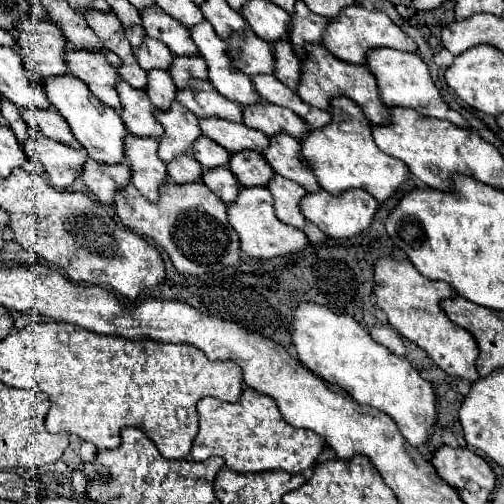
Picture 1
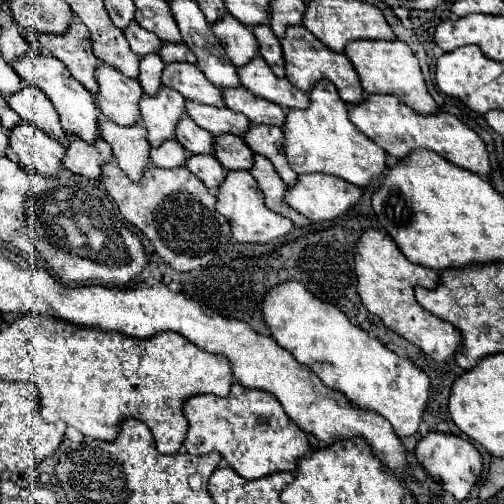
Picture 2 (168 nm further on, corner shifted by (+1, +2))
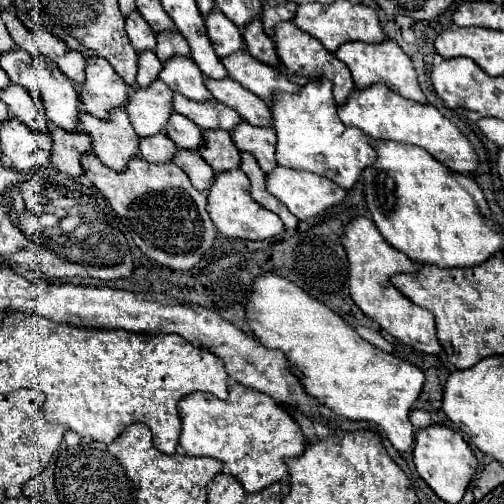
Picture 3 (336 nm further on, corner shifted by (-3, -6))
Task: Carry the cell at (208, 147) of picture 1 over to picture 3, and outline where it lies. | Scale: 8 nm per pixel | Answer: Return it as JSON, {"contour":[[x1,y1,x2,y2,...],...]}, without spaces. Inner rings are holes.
{"contour":[[174,112,170,116,166,134,176,142,178,148,184,148,184,150,198,150,200,144,204,142,200,128,192,120,188,120,186,116,182,116,178,112]]}

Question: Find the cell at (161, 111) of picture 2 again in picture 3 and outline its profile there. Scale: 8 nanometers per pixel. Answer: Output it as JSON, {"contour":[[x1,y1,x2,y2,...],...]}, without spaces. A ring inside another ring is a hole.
{"contour":[[154,80,154,84,148,86,146,90,134,84,126,112,140,138,166,132,168,118,174,112,172,98,174,92,162,80]]}

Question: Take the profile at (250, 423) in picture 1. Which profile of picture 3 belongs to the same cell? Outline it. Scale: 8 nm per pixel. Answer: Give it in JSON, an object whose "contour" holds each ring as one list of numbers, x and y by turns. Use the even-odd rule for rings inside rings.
{"contour":[[234,384,228,400,212,398,210,394,194,392,178,402,182,418,180,446,188,456,210,456,222,460,230,474,236,476,246,492,260,492,262,488,288,478,284,458,302,456,306,440,294,418,276,404,268,394]]}

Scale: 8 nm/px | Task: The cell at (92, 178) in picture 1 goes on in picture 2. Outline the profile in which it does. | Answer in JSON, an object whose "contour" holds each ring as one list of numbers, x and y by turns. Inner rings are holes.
{"contour":[[68,134,68,140,70,144,66,146,62,164,72,174,80,174,86,178,100,178,100,164,114,160,112,150,102,138,96,138,92,144,88,144,78,136]]}

